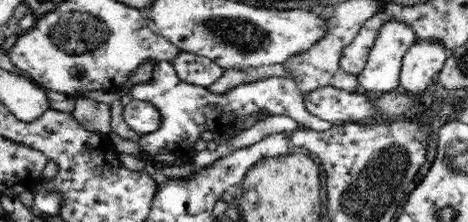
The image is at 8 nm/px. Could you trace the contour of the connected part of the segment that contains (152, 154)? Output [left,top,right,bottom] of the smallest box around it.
[129,60,334,165]

